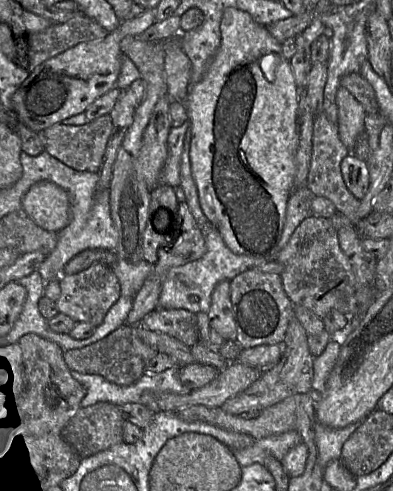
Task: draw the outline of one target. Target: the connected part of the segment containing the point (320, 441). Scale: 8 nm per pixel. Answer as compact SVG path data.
M316 420L315 439L323 470L329 462L341 459L344 443L361 425L362 421L352 423L344 428L330 428Z

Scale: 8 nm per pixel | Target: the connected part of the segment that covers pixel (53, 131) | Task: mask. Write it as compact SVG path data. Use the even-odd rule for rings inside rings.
M104 115L84 125L58 123L38 132L38 137L43 144L44 151L67 167L78 172L99 174L112 130L110 115Z

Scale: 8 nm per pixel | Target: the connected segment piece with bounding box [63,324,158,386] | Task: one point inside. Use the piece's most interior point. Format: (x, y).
(121, 358)

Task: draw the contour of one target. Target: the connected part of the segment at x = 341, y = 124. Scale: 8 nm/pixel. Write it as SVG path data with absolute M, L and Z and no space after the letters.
M340 87L336 94L338 107L338 133L340 140L349 153L354 149L358 139L365 132L366 112L360 102L345 88Z

